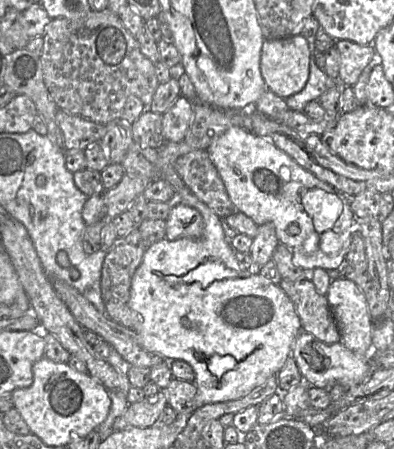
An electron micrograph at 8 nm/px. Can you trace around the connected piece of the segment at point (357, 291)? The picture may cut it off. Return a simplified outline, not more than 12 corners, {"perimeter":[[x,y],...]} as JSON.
{"perimeter":[[336,277],[326,298],[341,343],[371,356],[374,320],[360,287]]}

